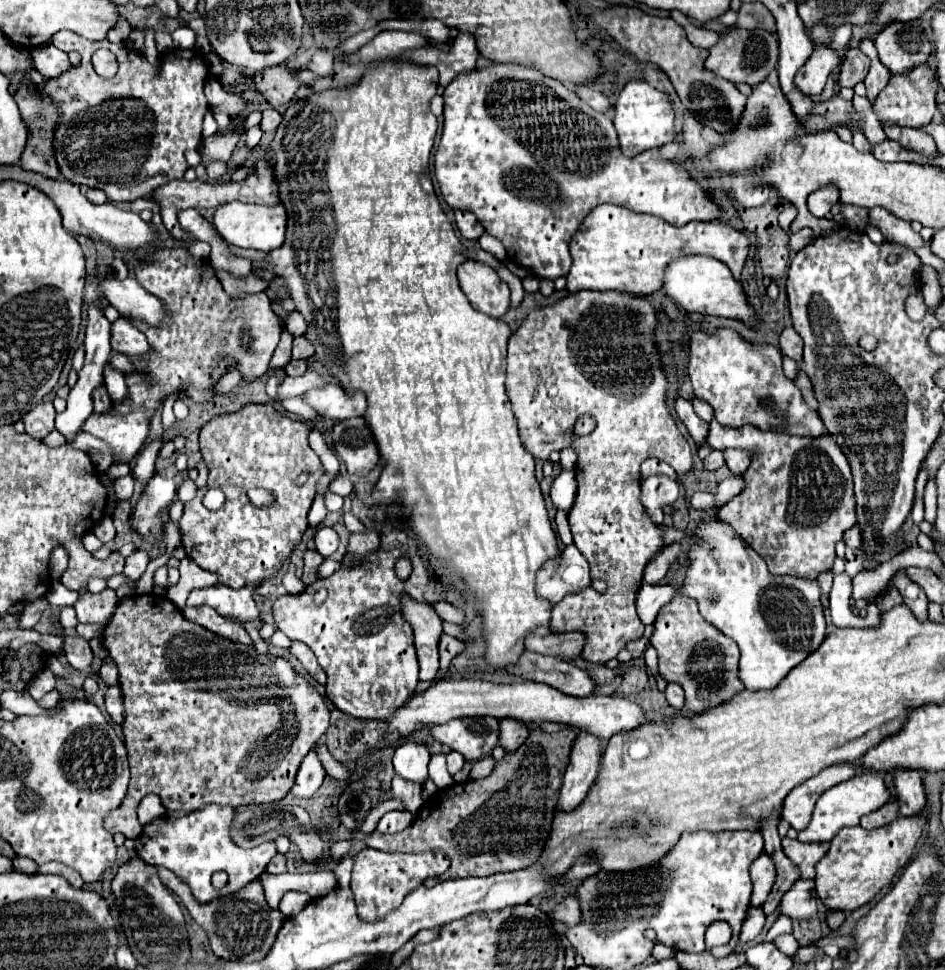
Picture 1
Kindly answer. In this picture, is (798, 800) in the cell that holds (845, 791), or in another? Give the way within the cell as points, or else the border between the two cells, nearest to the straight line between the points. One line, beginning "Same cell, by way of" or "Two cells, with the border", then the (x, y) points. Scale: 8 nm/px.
Two cells, with the border (807, 827), (810, 825), (820, 796), (823, 796), (824, 792), (837, 786), (840, 782), (850, 780), (850, 778), (855, 777), (859, 773)

